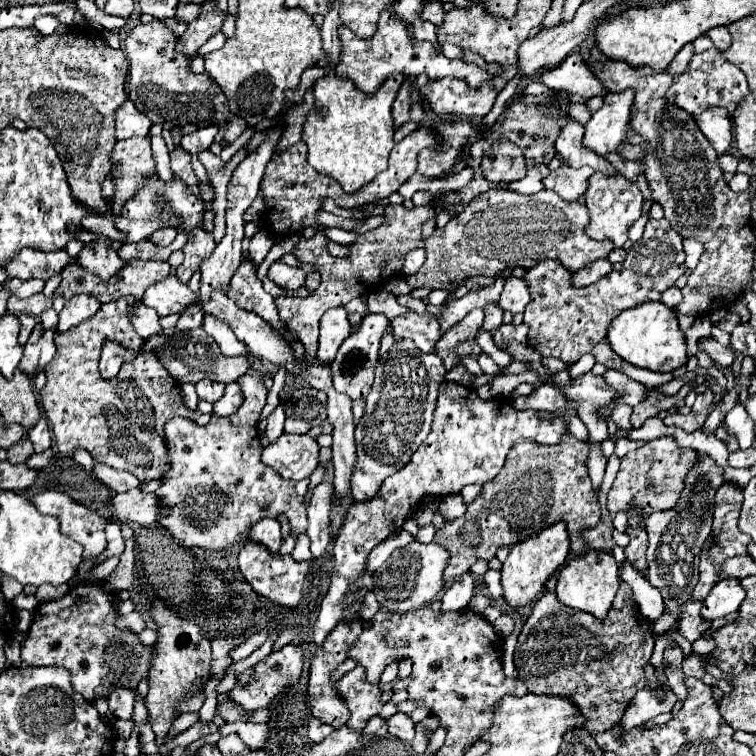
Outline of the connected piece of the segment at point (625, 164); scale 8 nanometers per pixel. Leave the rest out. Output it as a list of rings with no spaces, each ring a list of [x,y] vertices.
[[[609,153],[605,159],[607,159],[623,177],[627,177],[627,179],[635,179],[639,173],[643,173],[643,165],[639,165],[639,163],[635,163],[635,161],[621,159],[617,153]]]

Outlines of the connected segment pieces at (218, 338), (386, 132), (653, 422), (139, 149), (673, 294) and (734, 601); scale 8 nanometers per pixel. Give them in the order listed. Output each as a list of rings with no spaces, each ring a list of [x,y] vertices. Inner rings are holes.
[[[205,315],[203,321],[203,329],[215,339],[215,343],[219,345],[221,353],[227,357],[239,357],[239,355],[247,355],[247,345],[243,345],[243,341],[239,341],[235,337],[235,333],[231,331],[229,325],[225,325],[223,321],[219,321],[213,315]]]
[[[329,73],[315,83],[315,103],[303,125],[303,141],[309,147],[307,161],[317,173],[335,179],[345,193],[359,191],[371,183],[377,173],[387,169],[387,159],[395,145],[391,105],[401,83],[403,75],[393,73],[373,95],[361,93],[351,81],[337,73]]]
[[[651,417],[639,429],[631,429],[629,431],[629,439],[645,443],[645,441],[651,441],[651,439],[667,435],[667,431],[669,431],[669,427],[659,417]]]
[[[131,137],[125,141],[117,141],[113,149],[113,161],[117,163],[113,171],[113,181],[117,183],[115,199],[113,199],[113,215],[119,213],[123,203],[135,195],[139,185],[145,185],[147,177],[155,173],[155,161],[151,157],[149,137]]]
[[[671,287],[671,289],[667,289],[667,291],[663,293],[663,299],[661,299],[661,301],[667,303],[669,307],[677,307],[677,305],[683,301],[679,287]]]
[[[721,579],[711,593],[707,595],[707,599],[703,601],[703,609],[701,615],[707,621],[713,621],[717,617],[725,617],[733,611],[739,609],[739,605],[745,599],[745,589],[739,585],[739,579]]]

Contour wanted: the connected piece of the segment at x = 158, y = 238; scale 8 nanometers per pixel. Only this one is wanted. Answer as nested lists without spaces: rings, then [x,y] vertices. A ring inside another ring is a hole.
[[[163,227],[163,229],[157,229],[149,237],[149,241],[155,243],[155,245],[159,245],[159,247],[167,247],[175,239],[175,235],[177,235],[177,229],[175,227]]]

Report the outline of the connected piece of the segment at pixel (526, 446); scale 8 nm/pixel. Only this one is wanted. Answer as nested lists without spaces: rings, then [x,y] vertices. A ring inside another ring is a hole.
[[[569,431],[559,445],[535,445],[535,441],[515,443],[495,481],[483,485],[475,501],[467,505],[465,515],[447,519],[443,527],[437,529],[433,541],[451,553],[445,581],[467,573],[477,559],[489,561],[495,557],[499,545],[515,545],[561,519],[567,523],[571,549],[575,553],[589,551],[589,547],[583,545],[581,533],[599,523],[601,509],[587,473],[587,455],[589,445]]]

